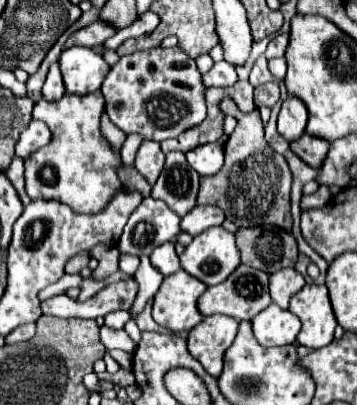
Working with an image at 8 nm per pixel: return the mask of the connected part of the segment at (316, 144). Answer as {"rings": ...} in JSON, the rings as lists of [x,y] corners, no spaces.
{"rings":[[[304,133],[300,139],[292,141],[290,147],[292,147],[292,151],[294,151],[302,161],[306,161],[310,167],[320,169],[326,153],[328,153],[328,149],[330,149],[330,143],[328,143],[326,139],[320,139],[320,137],[314,137],[314,135]]]}

